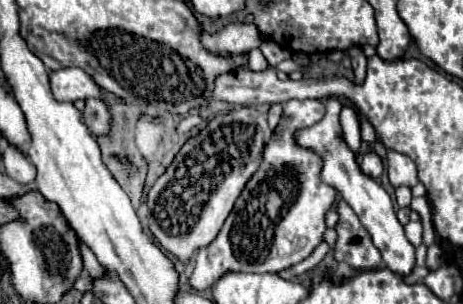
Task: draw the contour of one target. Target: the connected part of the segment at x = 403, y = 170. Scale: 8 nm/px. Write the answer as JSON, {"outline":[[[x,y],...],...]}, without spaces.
{"outline":[[[387,150],[387,172],[389,172],[389,182],[393,186],[415,186],[417,184],[417,168],[411,158],[405,154],[399,154],[395,150]]]}

